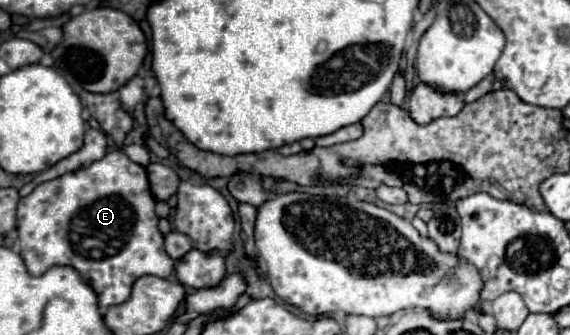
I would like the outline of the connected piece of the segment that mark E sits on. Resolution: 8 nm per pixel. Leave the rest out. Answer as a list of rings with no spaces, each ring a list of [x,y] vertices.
[[[122,150],[108,152],[102,160],[96,160],[88,168],[68,172],[56,180],[42,182],[32,194],[18,202],[18,240],[20,254],[32,276],[42,276],[56,264],[74,266],[96,290],[100,306],[122,304],[132,284],[146,274],[168,278],[174,272],[174,260],[164,250],[164,236],[158,230],[158,216],[154,212],[154,198],[146,170],[132,162]]]

